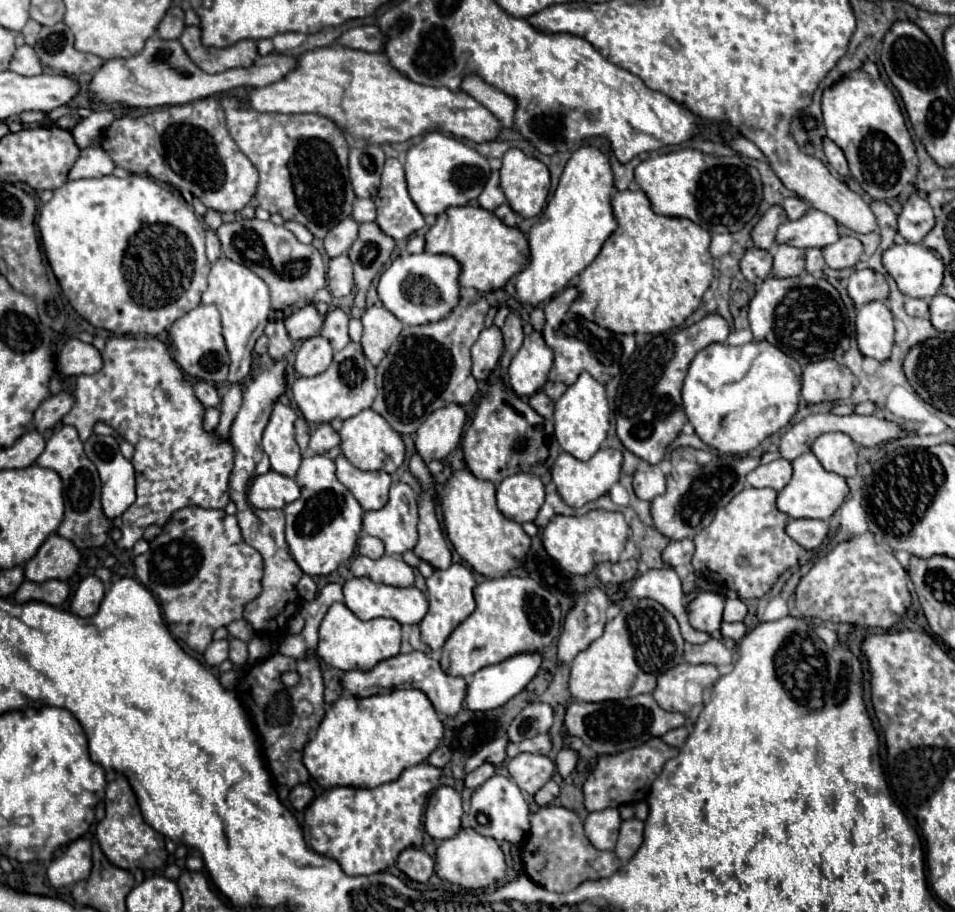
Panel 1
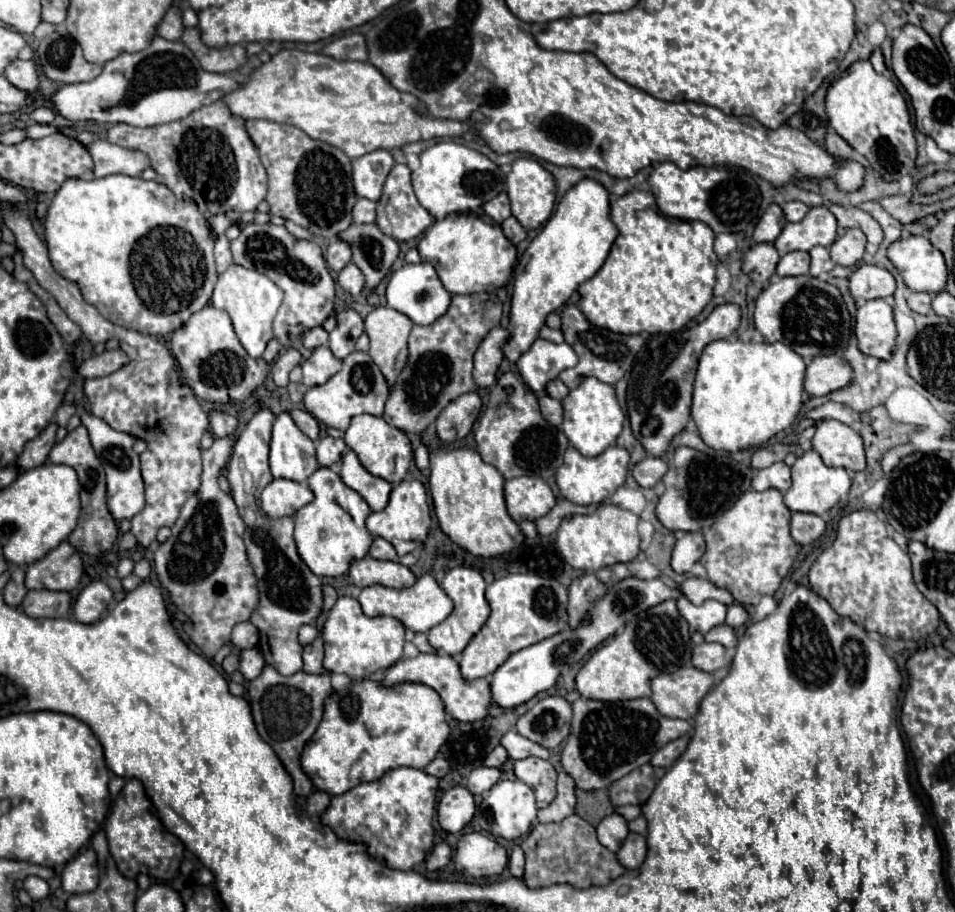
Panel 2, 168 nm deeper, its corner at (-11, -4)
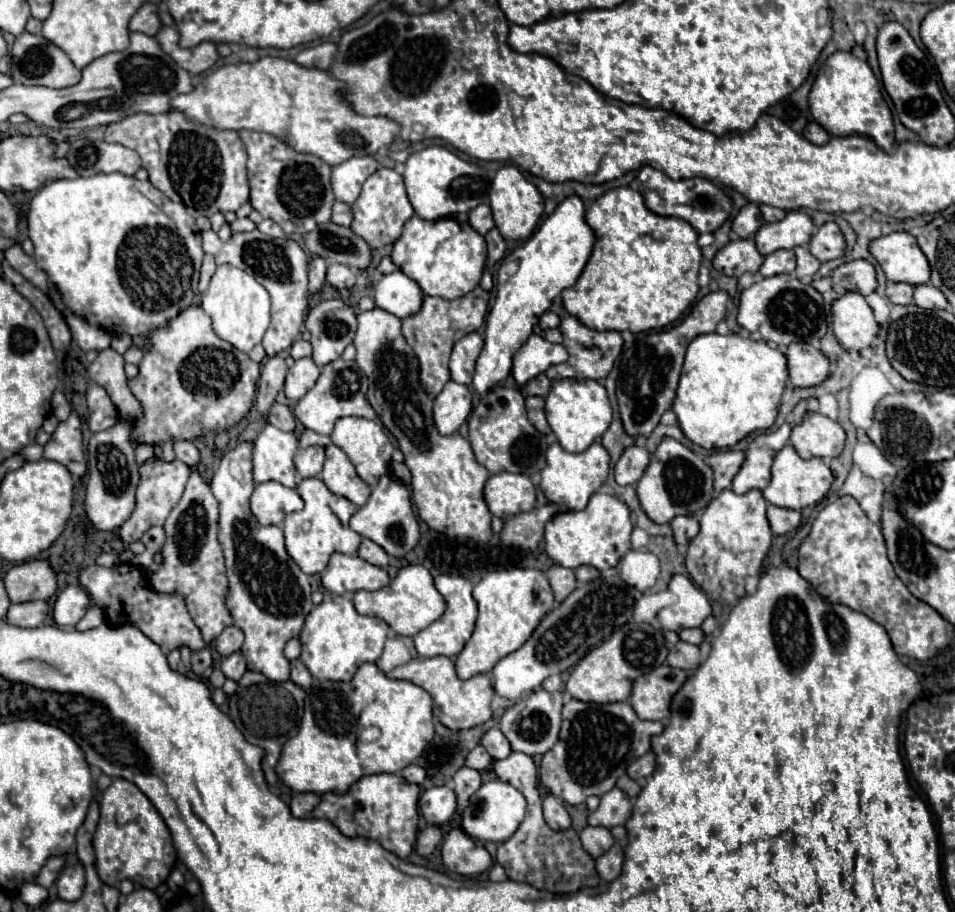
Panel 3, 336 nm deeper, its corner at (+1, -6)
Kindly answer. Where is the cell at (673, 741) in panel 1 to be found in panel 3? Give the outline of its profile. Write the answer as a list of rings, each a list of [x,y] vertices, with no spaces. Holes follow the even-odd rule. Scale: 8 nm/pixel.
[[[650,751],[650,753],[638,757],[634,763],[630,763],[628,775],[634,777],[636,781],[640,781],[640,777],[650,777],[654,767],[656,767],[656,755],[654,755],[654,751]]]

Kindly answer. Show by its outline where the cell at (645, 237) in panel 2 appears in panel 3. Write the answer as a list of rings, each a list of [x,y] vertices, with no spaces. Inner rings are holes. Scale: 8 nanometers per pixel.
[[[618,187],[598,197],[586,211],[586,223],[594,229],[596,243],[586,269],[576,285],[562,291],[564,309],[596,331],[632,331],[662,329],[674,323],[698,295],[698,269],[702,253],[698,247],[698,233],[690,223],[674,217],[660,217],[646,209],[644,199],[630,187]]]

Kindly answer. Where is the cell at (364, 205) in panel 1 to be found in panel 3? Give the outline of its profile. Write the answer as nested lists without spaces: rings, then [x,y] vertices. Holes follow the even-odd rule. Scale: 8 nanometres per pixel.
[[[334,203],[334,209],[332,209],[332,221],[336,223],[336,225],[350,225],[352,223],[352,219],[354,219],[354,215],[352,215],[352,207],[348,205],[348,203]]]

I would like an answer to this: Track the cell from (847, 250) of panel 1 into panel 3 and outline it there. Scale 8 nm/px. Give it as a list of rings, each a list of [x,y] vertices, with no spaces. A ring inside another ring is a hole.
[[[834,221],[824,223],[818,229],[818,233],[812,235],[812,239],[810,239],[810,253],[822,263],[842,257],[844,249],[846,249],[844,235]]]

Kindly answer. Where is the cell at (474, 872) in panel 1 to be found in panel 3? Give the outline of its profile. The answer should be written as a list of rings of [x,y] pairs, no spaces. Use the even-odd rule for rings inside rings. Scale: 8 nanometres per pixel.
[[[452,829],[442,843],[442,863],[452,873],[476,875],[484,873],[492,865],[492,857],[484,845],[478,845],[470,835]]]

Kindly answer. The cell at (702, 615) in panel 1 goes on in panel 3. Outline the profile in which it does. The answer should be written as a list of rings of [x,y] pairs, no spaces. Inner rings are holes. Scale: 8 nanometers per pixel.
[[[674,575],[668,589],[676,595],[676,603],[664,607],[658,613],[658,623],[662,625],[662,629],[680,633],[682,629],[700,627],[712,613],[710,599],[688,577]]]

